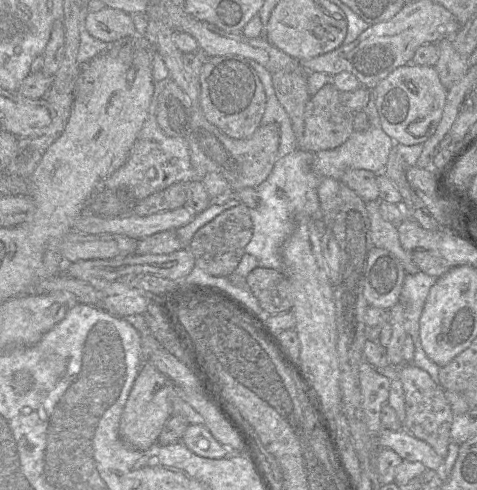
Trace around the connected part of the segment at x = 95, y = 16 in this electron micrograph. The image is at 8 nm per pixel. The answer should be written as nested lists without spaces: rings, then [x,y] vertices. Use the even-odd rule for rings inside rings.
[[[108,6],[88,13],[86,28],[93,37],[103,42],[118,42],[136,35],[131,15]]]

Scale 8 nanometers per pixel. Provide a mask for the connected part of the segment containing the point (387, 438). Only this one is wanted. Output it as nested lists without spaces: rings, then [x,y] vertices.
[[[403,427],[399,430],[382,428],[376,437],[376,447],[394,450],[402,460],[421,462],[429,470],[439,470],[444,458],[425,441],[416,438]]]

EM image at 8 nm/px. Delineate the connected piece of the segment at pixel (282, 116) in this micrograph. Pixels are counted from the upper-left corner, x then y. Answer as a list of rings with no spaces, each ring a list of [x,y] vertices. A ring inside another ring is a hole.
[[[250,59],[250,64],[258,74],[266,94],[266,108],[261,125],[274,123],[279,127],[280,140],[277,155],[281,158],[276,160],[267,179],[255,188],[259,196],[259,204],[256,208],[250,209],[253,234],[245,247],[245,254],[235,270],[236,274],[245,278],[258,266],[283,272],[281,249],[295,229],[297,214],[320,217],[320,204],[317,195],[320,177],[312,171],[312,154],[298,149],[291,119],[276,96],[271,73],[254,60]]]

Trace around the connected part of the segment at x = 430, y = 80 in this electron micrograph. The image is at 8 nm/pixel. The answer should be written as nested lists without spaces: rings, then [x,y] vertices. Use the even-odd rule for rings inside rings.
[[[409,62],[381,80],[374,90],[375,103],[383,131],[403,145],[424,144],[435,132],[444,111],[448,90],[432,66]]]

